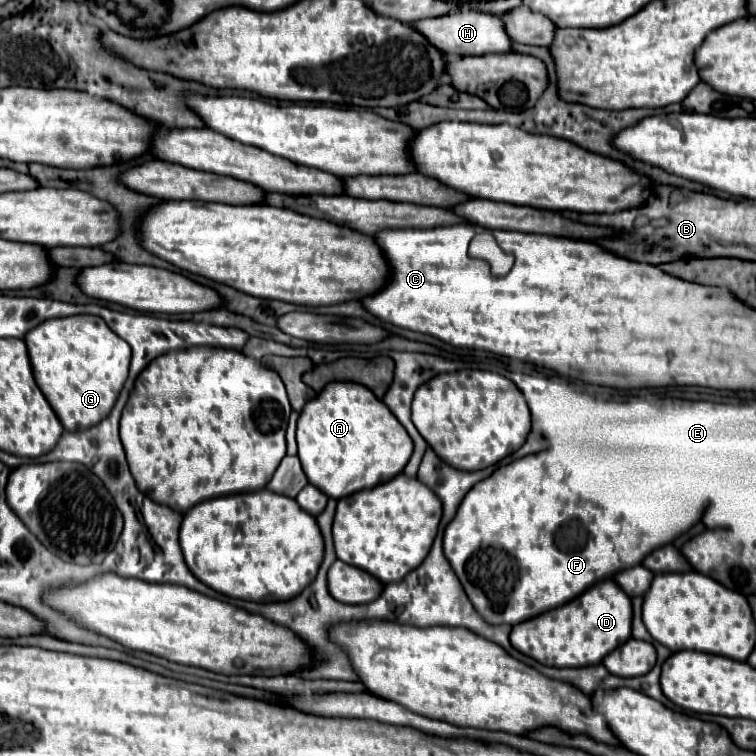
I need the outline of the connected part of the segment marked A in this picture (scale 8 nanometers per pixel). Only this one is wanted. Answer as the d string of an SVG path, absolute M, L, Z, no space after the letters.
M329 382L317 398L303 406L297 422L297 446L309 484L335 500L389 482L403 472L413 452L407 430L391 410L369 388L355 382Z

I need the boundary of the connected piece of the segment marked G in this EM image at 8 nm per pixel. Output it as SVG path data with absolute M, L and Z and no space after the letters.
M67 316L45 320L25 336L25 344L35 382L45 398L51 398L51 408L65 430L85 430L109 416L129 372L131 350L123 338L117 338L117 334L101 322L101 318Z

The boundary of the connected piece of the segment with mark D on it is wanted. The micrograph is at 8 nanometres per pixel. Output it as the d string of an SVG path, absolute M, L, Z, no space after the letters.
M615 580L593 584L579 598L553 608L537 618L515 624L511 630L511 644L515 650L535 658L545 666L577 668L599 664L611 650L621 646L631 636L631 600L617 586Z

